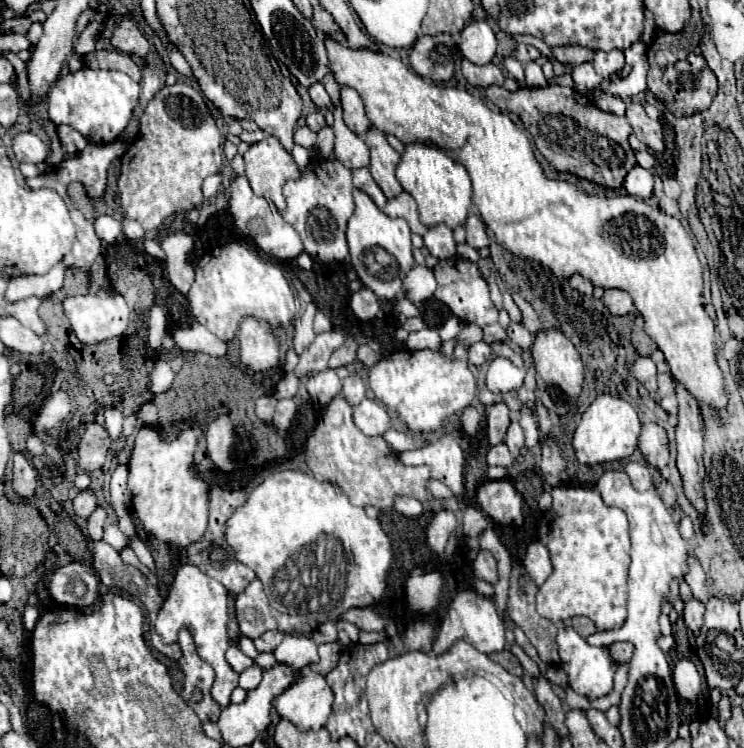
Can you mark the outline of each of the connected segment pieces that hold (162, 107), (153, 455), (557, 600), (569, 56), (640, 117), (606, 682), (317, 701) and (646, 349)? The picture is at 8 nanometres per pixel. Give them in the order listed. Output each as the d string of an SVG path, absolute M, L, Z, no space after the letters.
M167 86L161 88L155 98L147 104L137 140L127 148L125 156L121 158L121 176L119 176L119 200L125 218L137 220L145 232L157 230L163 220L179 210L191 210L199 208L203 204L203 192L201 184L203 180L217 172L223 162L223 142L225 136L215 126L215 120L205 104L205 98L201 98L199 92L195 92L195 98L167 98Z
M142 427L135 438L135 450L129 462L129 486L133 492L133 508L148 534L153 534L159 542L169 542L177 548L199 540L207 526L207 484L193 472L193 452L195 448L179 446L179 442L165 444L157 427Z
M557 486L551 492L553 508L547 518L541 520L539 540L549 548L553 574L537 592L537 612L553 622L567 620L571 616L591 618L599 630L621 628L627 616L627 568L629 568L629 524L627 516L619 508L609 508L603 504L595 488L569 488Z
M555 46L555 48L551 48L551 52L561 64L577 66L577 64L593 60L593 50L583 48L583 46Z
M631 102L627 106L627 120L629 120L633 132L637 134L637 138L641 142L651 146L655 152L663 152L665 150L663 123L659 119L653 120L649 118L645 108L639 102Z
M563 626L559 630L557 646L559 646L559 656L561 656L561 668L569 674L571 688L577 694L583 694L589 700L595 700L595 698L601 698L611 692L617 662L613 662L609 648L587 644L587 640L579 632L575 632L575 628L571 628L571 626Z
M303 666L297 680L275 698L275 708L281 718L291 720L299 730L319 730L327 724L333 698L325 676L311 666Z
M639 314L635 318L635 326L633 326L633 332L631 332L631 344L635 346L635 350L641 356L651 356L657 350L657 344L645 334L645 330L643 330L643 316L639 316Z

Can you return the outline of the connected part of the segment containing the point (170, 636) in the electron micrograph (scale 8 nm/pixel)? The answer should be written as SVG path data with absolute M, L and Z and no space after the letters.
M185 564L185 566L181 566L177 570L175 580L173 580L171 590L169 590L169 596L163 602L163 608L161 608L161 612L157 616L157 622L155 622L155 628L161 634L165 644L171 644L171 642L177 640L177 634L179 634L181 626L187 626L191 630L195 646L197 646L197 654L207 664L211 664L213 670L215 670L215 682L213 682L213 688L211 688L211 698L221 708L227 708L231 704L229 696L239 684L239 674L235 674L229 668L229 664L225 662L225 650L229 648L229 638L227 638L227 620L229 620L229 616L227 616L227 596L229 596L229 592L225 590L223 584L219 584L217 580L203 574L197 566Z

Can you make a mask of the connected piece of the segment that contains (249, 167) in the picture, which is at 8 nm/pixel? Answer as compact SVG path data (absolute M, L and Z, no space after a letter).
M267 138L251 148L243 156L245 176L257 196L273 200L277 210L285 212L285 200L281 194L283 184L289 178L299 178L299 168L291 154L281 146L277 138Z

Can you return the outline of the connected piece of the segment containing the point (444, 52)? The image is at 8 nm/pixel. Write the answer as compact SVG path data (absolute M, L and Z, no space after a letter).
M449 34L421 36L411 48L409 62L419 76L431 78L435 82L445 82L455 72L457 54L459 50Z

